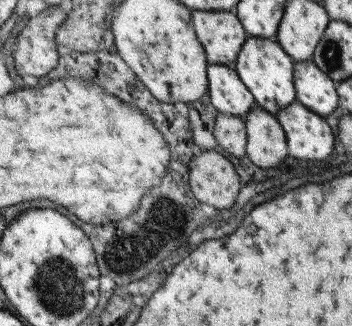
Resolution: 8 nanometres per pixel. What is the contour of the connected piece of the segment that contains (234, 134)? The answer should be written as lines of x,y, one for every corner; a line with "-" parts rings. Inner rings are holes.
220,113
215,120
214,135
227,152
233,156
246,154
246,126
244,118

